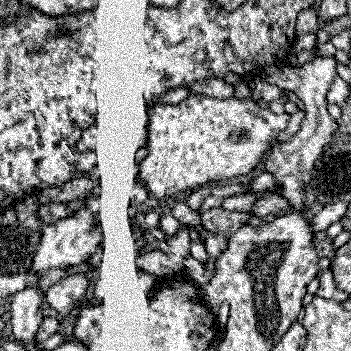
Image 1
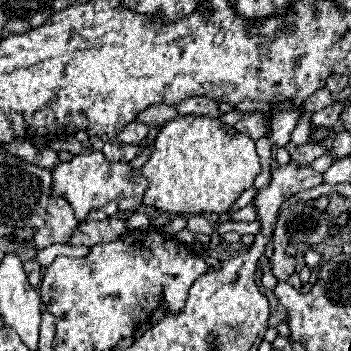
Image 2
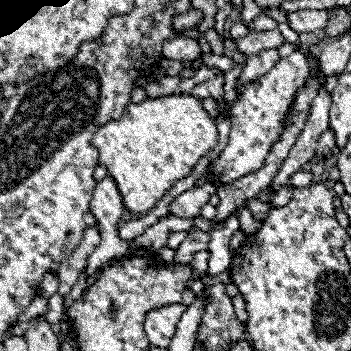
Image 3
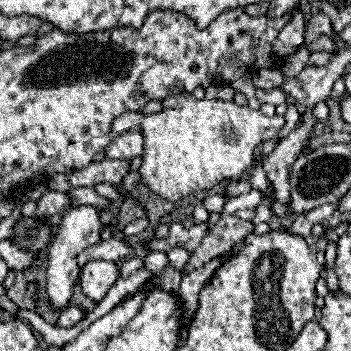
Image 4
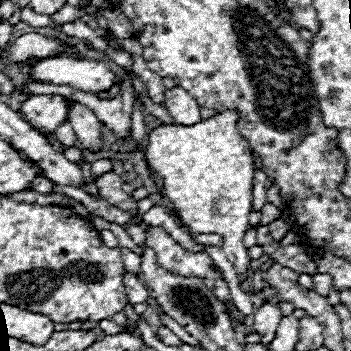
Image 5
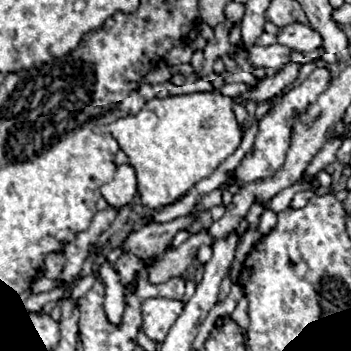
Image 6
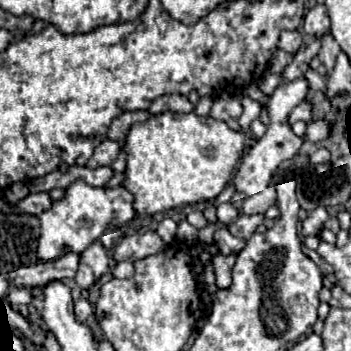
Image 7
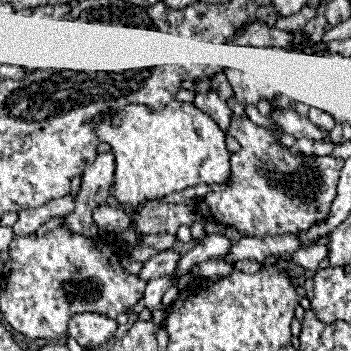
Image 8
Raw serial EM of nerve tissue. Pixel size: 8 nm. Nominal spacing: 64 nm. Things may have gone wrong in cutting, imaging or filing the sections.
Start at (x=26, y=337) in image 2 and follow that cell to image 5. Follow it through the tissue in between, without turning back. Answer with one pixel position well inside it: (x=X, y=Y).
(x=94, y=77)

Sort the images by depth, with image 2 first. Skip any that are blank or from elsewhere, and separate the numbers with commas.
2, 7, 1, 4, 5, 6, 3, 8

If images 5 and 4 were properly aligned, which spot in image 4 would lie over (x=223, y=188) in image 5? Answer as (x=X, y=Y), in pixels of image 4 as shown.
(x=211, y=124)

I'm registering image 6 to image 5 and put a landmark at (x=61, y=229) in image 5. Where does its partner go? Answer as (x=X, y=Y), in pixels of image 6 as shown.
(x=269, y=272)

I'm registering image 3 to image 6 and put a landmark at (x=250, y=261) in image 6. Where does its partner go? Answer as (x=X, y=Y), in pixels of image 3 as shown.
(x=244, y=256)

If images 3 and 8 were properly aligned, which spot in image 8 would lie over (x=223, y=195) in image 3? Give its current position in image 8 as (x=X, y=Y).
(x=206, y=225)

